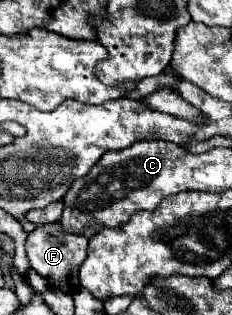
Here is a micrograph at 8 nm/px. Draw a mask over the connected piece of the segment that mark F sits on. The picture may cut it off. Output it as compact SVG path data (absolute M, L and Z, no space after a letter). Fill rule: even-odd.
M59 222L41 224L33 232L27 234L25 248L27 248L29 264L37 270L37 274L41 274L49 282L49 286L59 288L61 292L69 292L69 294L77 292L77 288L79 288L79 284L77 284L79 266L87 256L87 238L85 236L65 232ZM63 282L75 282L75 284L63 284Z

